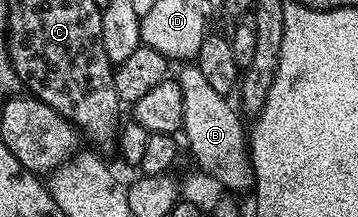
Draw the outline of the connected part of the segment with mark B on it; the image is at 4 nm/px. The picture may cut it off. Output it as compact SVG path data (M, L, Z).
M184 64L179 67L178 81L182 90L182 116L184 125L182 135L188 141L188 150L196 161L195 169L208 173L222 184L225 191L248 190L254 186L252 164L249 151L246 149L246 132L242 130L241 115L228 103L225 95L214 92L210 84L206 84L206 76L202 76L195 64Z

